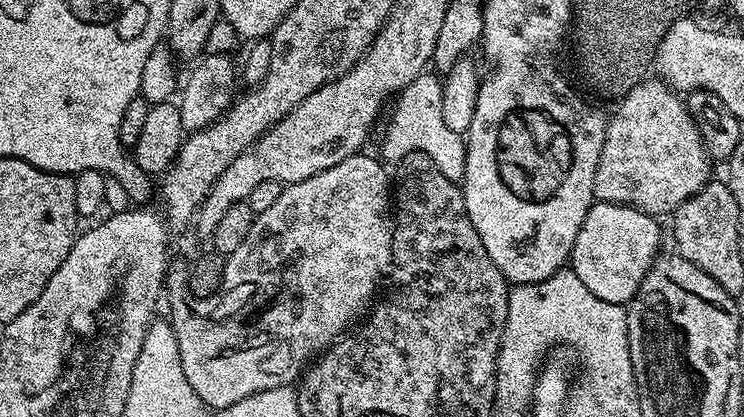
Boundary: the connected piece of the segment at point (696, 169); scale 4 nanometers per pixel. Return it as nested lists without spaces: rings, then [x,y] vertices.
[[[645,78],[641,84],[634,86],[634,90],[630,90],[630,94],[626,94],[623,97],[619,107],[619,115],[608,122],[606,138],[602,142],[602,154],[598,158],[598,170],[594,176],[594,197],[597,201],[605,204],[625,204],[631,208],[638,209],[639,212],[646,212],[650,216],[660,218],[663,217],[663,212],[665,214],[675,212],[679,204],[686,202],[686,198],[690,198],[694,194],[698,194],[698,190],[702,190],[702,186],[707,184],[713,175],[711,163],[713,164],[713,161],[709,157],[708,148],[700,136],[700,131],[694,122],[694,118],[688,113],[688,105],[682,99],[681,93],[659,78]]]

